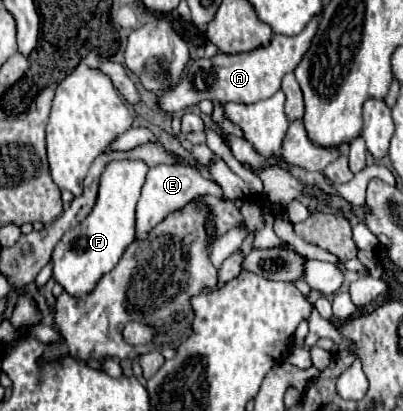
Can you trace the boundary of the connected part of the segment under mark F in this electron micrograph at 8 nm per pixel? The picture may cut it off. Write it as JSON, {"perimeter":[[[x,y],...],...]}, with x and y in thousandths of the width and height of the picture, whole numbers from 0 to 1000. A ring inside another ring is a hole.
{"perimeter":[[[300,387],[266,397],[246,440],[246,474],[231,513],[211,528],[206,543],[156,572],[127,625],[132,679],[151,689],[171,718],[206,723],[211,713],[221,713],[251,679],[251,669],[290,645],[315,596],[335,582],[335,504],[340,479],[350,474],[350,460],[360,450],[365,416],[370,406],[355,392]]]}

